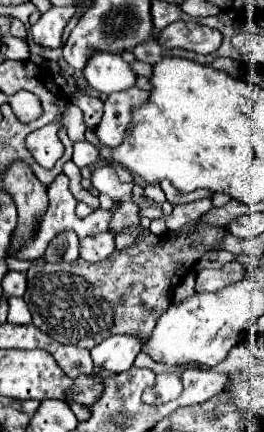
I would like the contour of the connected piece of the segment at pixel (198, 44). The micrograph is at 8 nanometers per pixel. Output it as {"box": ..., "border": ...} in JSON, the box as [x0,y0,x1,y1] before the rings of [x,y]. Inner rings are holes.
{"box":[157,22,223,54],"border":[[[173,22],[157,38],[165,48],[187,48],[199,54],[211,54],[221,46],[223,34],[197,22]]]}

